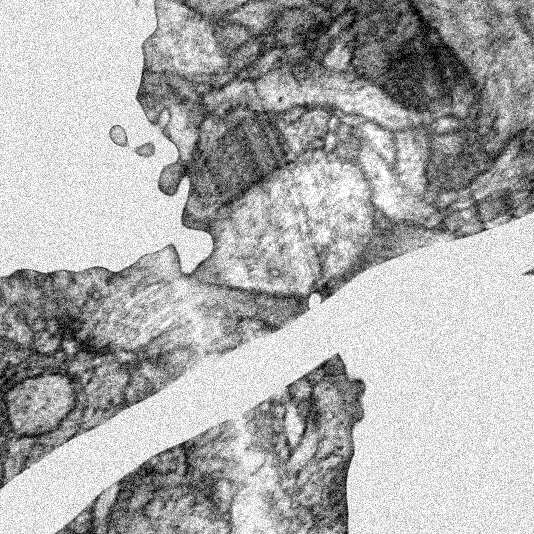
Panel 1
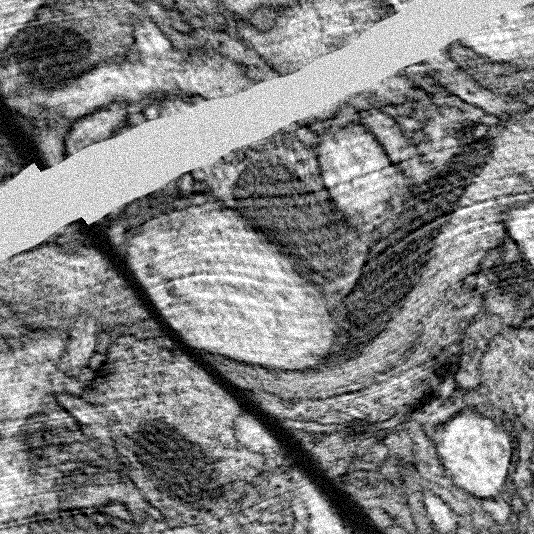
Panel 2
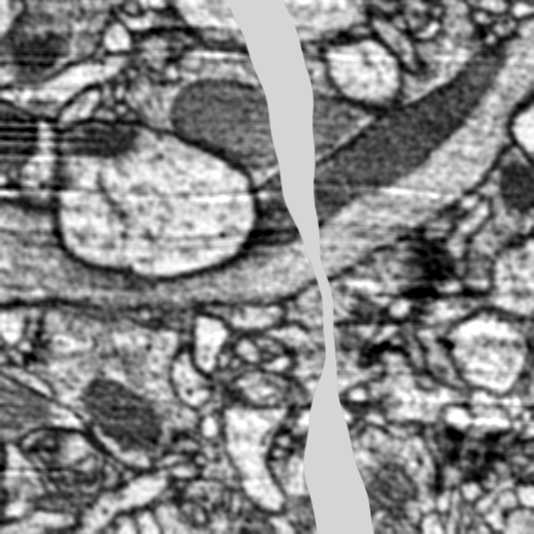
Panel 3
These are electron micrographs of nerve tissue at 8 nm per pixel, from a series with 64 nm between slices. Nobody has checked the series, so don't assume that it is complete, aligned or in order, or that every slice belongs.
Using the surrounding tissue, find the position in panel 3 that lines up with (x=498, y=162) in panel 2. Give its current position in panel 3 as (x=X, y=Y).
(x=509, y=70)

